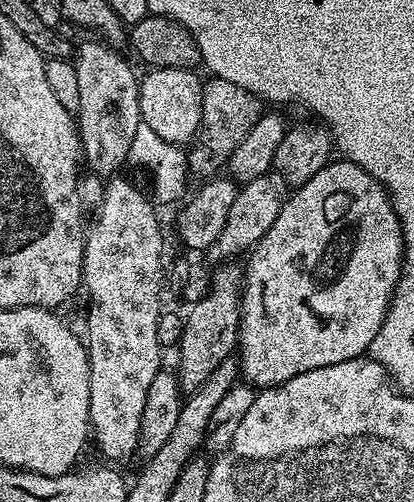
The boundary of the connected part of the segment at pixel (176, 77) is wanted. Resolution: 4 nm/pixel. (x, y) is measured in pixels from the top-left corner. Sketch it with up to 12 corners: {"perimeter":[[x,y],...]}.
{"perimeter":[[151,69],[141,119],[167,143],[190,146],[204,82],[195,69]]}

